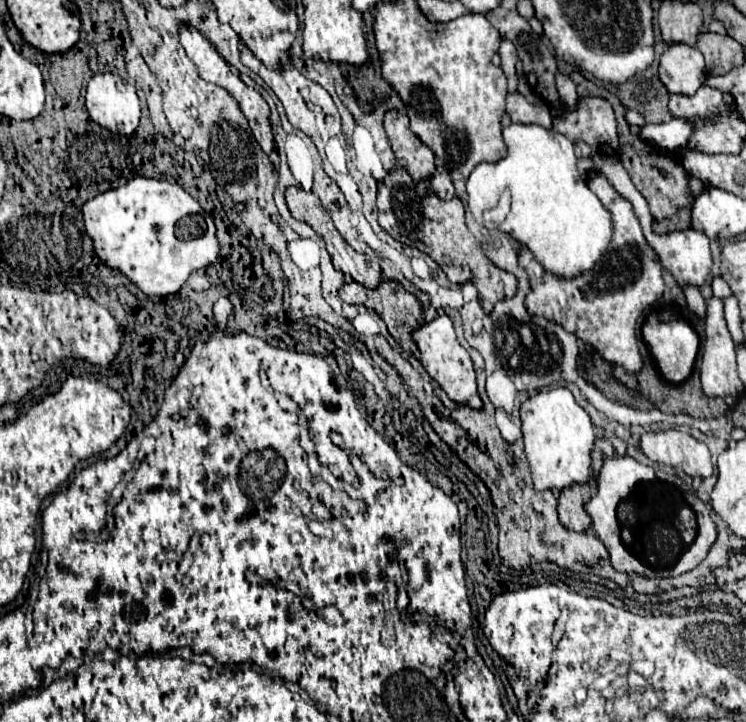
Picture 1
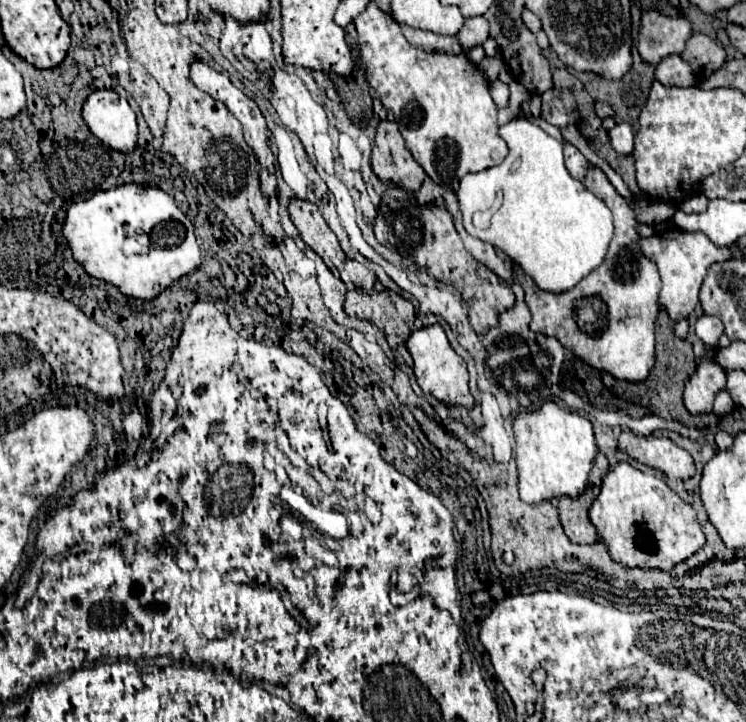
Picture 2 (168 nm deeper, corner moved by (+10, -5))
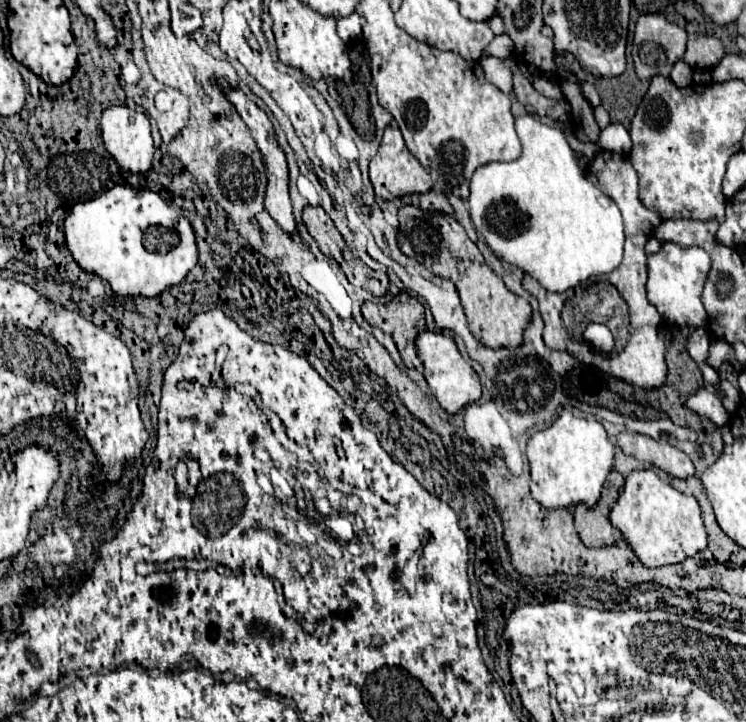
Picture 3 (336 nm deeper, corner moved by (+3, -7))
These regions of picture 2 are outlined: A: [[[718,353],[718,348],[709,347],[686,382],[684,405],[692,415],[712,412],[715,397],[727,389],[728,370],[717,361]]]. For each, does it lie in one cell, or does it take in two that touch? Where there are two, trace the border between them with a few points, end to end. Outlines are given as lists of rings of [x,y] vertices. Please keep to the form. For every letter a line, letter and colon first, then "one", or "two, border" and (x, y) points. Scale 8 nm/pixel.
A: one

